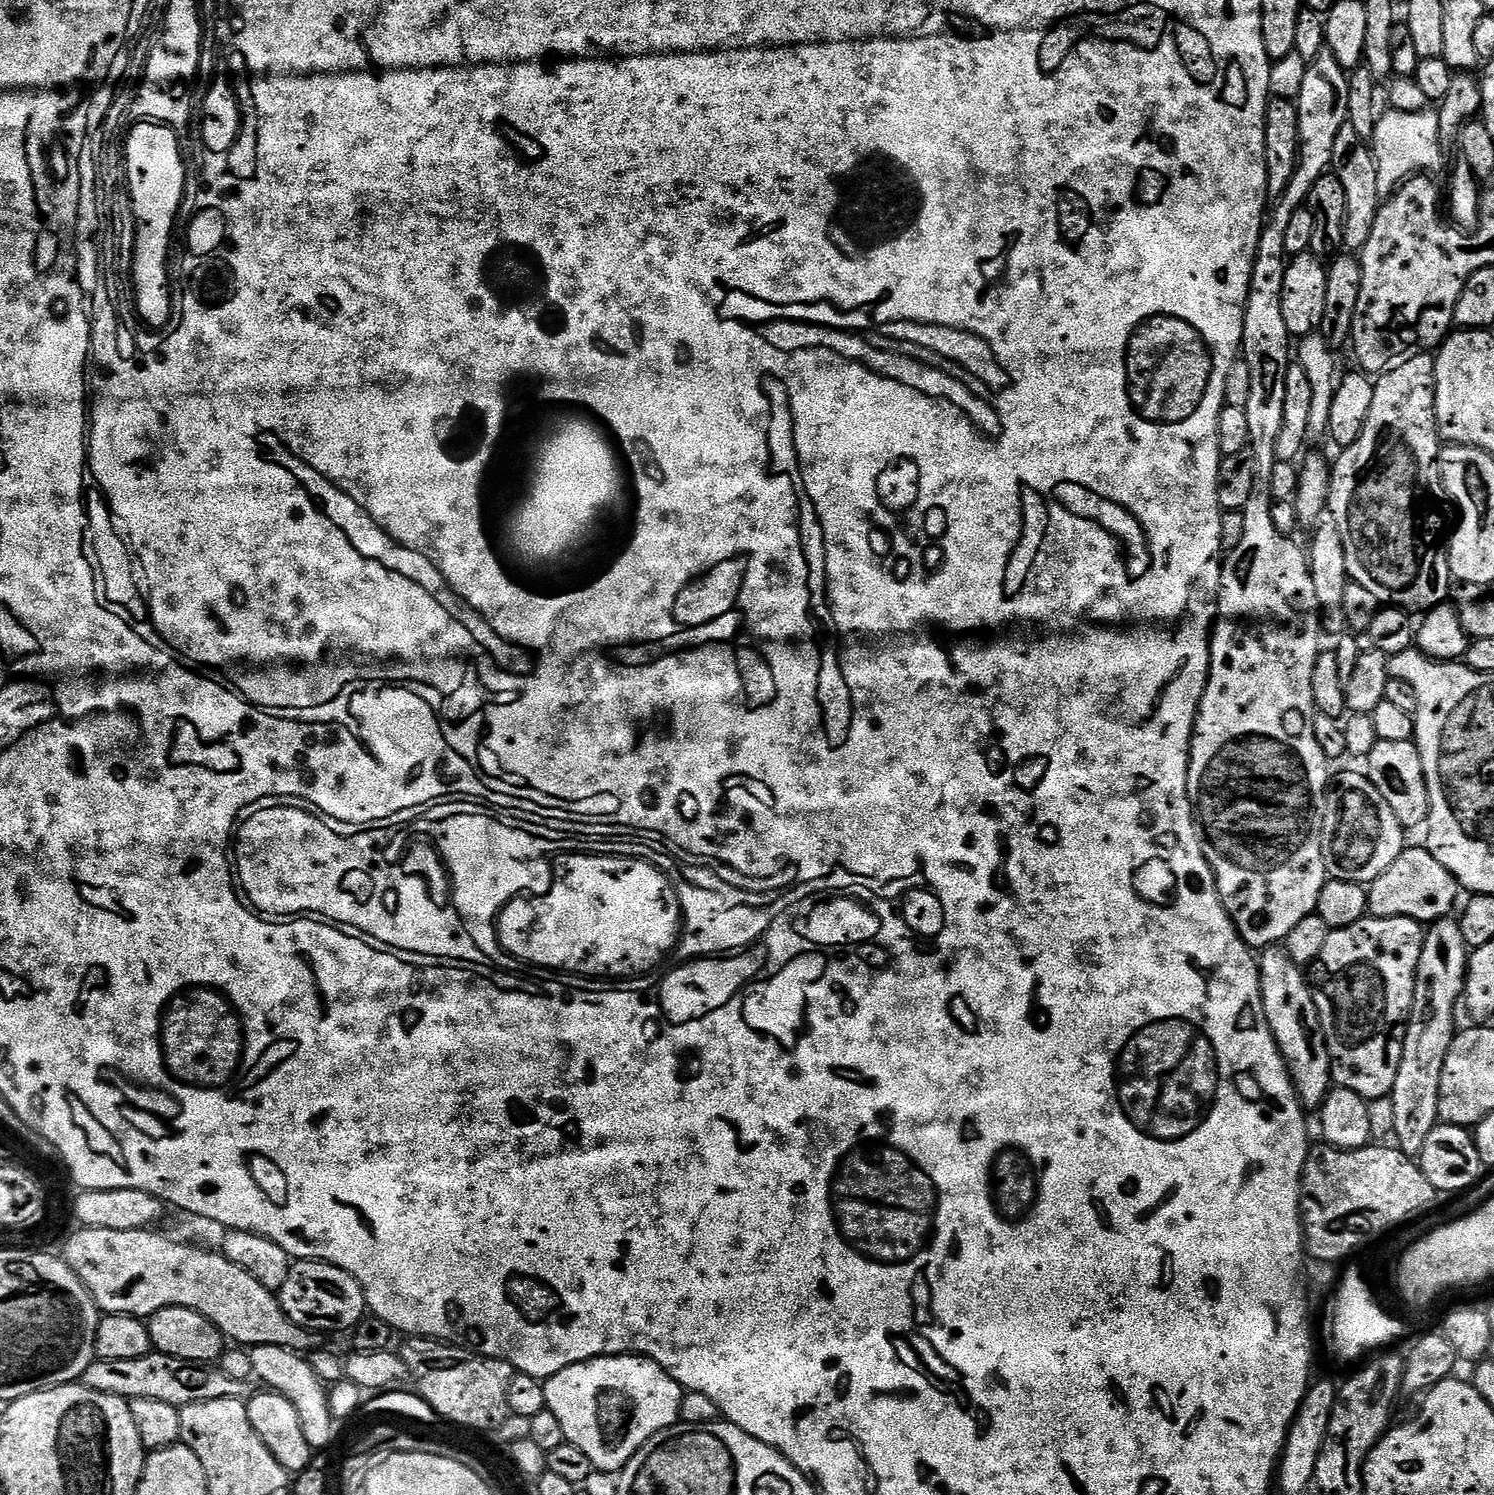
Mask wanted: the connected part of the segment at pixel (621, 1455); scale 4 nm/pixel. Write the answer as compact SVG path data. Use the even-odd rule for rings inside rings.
M631 1354L599 1356L596 1360L566 1366L566 1370L543 1381L543 1385L546 1390L547 1411L558 1418L565 1441L578 1446L578 1450L582 1450L582 1454L590 1458L595 1471L613 1474L619 1473L628 1465L630 1458L634 1458L637 1450L650 1438L654 1438L654 1434L678 1423L685 1393L685 1389L662 1366L645 1356Z

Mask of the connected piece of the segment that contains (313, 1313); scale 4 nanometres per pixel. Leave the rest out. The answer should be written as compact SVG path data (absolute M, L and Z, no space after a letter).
M318 1260L293 1263L290 1274L286 1274L286 1282L280 1287L278 1299L282 1310L300 1328L321 1334L350 1330L366 1314L364 1291L358 1281L333 1264L321 1264Z

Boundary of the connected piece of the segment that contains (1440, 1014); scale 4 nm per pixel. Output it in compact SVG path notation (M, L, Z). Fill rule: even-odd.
M1445 918L1437 920L1424 933L1424 945L1422 946L1422 958L1418 958L1418 970L1416 971L1416 985L1414 986L1414 1002L1412 1003L1412 1014L1408 1017L1408 1033L1404 1039L1404 1049L1402 1050L1402 1062L1398 1066L1398 1078L1394 1078L1394 1086L1392 1087L1391 1098L1394 1102L1394 1130L1392 1136L1394 1137L1395 1147L1399 1148L1401 1152L1413 1158L1419 1157L1422 1146L1426 1143L1426 1138L1430 1135L1430 1130L1434 1130L1436 1125L1441 1123L1440 1115L1438 1114L1438 1090L1442 1086L1442 1066L1446 1066L1446 1054L1452 1045L1452 1038L1456 1024L1456 1008L1458 1012L1458 1005L1461 1003L1464 995L1464 975L1468 972L1468 957L1470 949L1464 943L1462 938L1462 930L1459 923L1455 919Z

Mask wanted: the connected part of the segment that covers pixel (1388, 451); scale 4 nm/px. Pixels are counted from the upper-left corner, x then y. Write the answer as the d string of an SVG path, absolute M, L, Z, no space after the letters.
M1428 354L1410 358L1384 373L1375 385L1370 418L1366 418L1358 442L1343 449L1336 464L1334 460L1331 465L1327 511L1331 523L1336 524L1342 534L1351 583L1366 586L1366 590L1370 590L1370 594L1374 594L1384 606L1405 610L1436 608L1449 599L1454 577L1448 561L1450 501L1444 479L1440 477L1442 441L1436 425L1435 359Z

